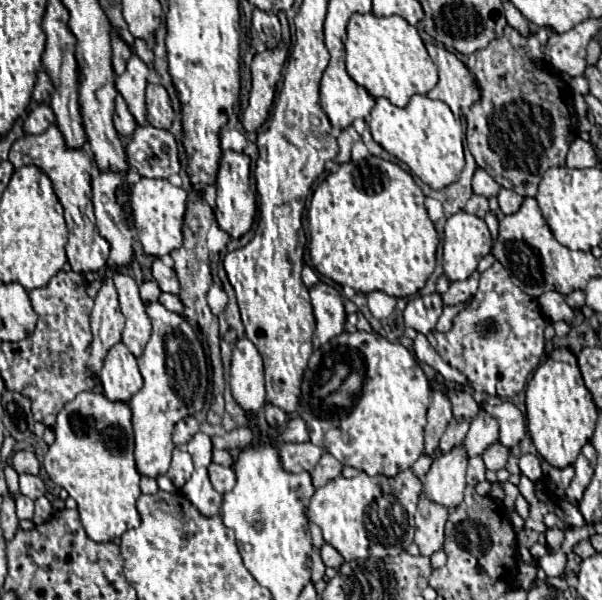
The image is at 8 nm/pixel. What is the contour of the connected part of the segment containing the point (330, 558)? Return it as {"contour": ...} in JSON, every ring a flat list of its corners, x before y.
{"contour":[[328,543,322,547,322,561,324,561,324,565,326,567,334,567,334,569,338,569,342,563,344,563,344,557,334,549,334,547,330,547]]}

